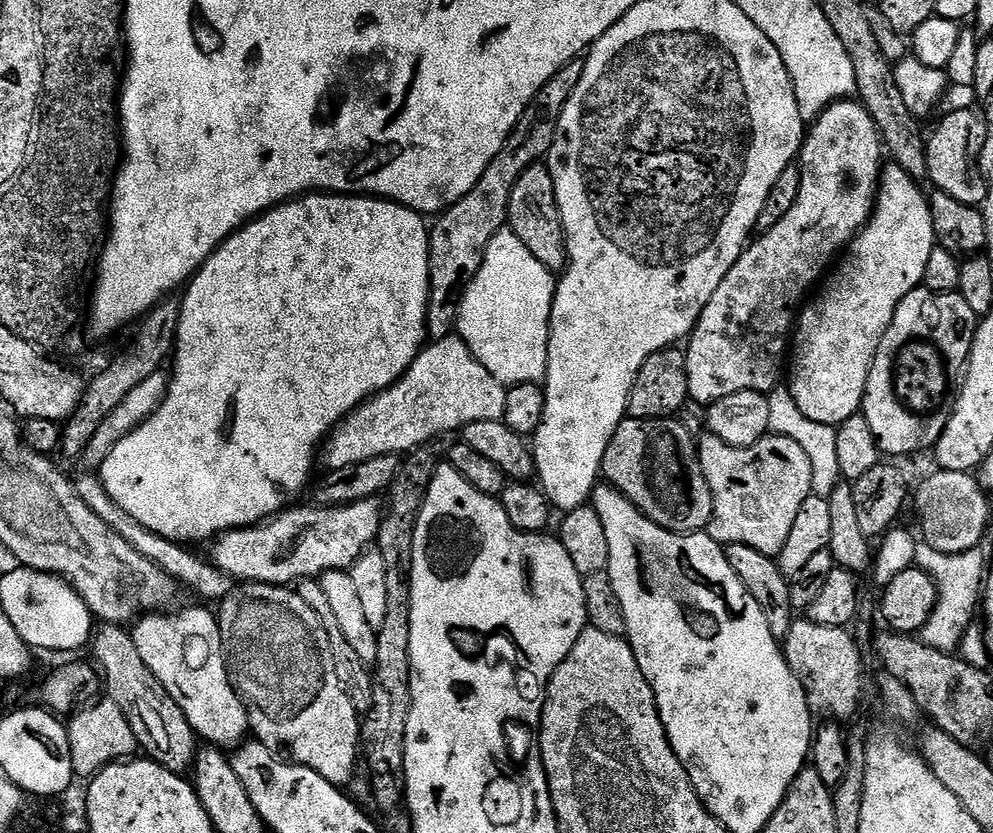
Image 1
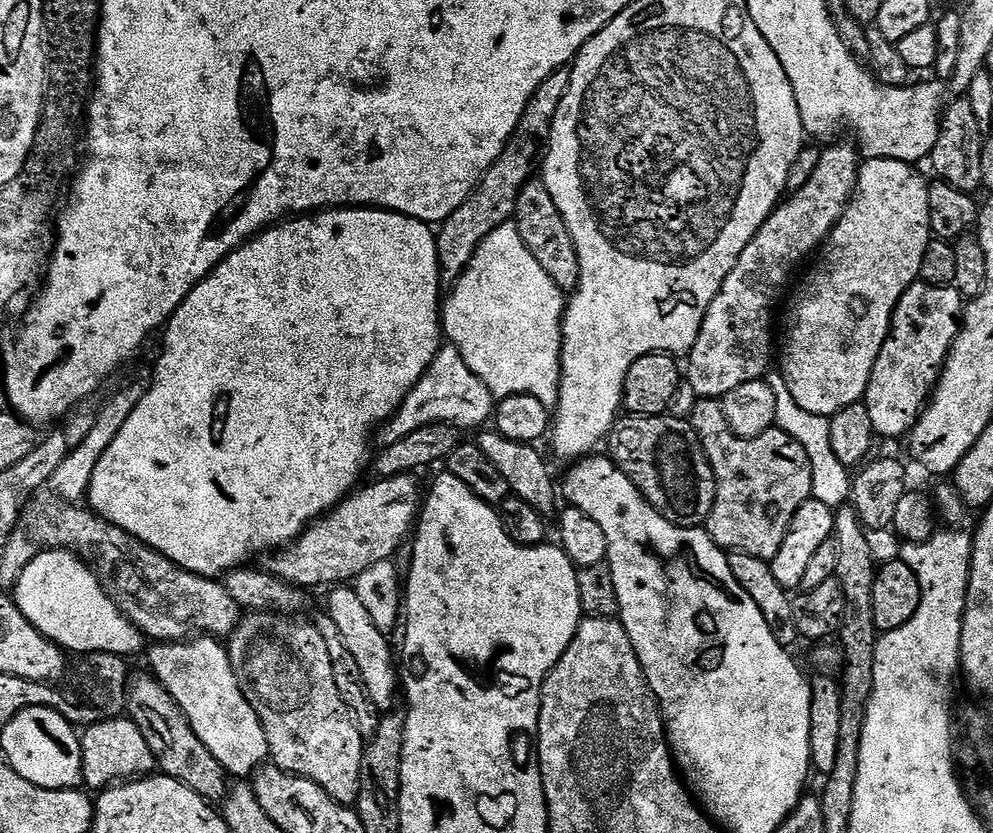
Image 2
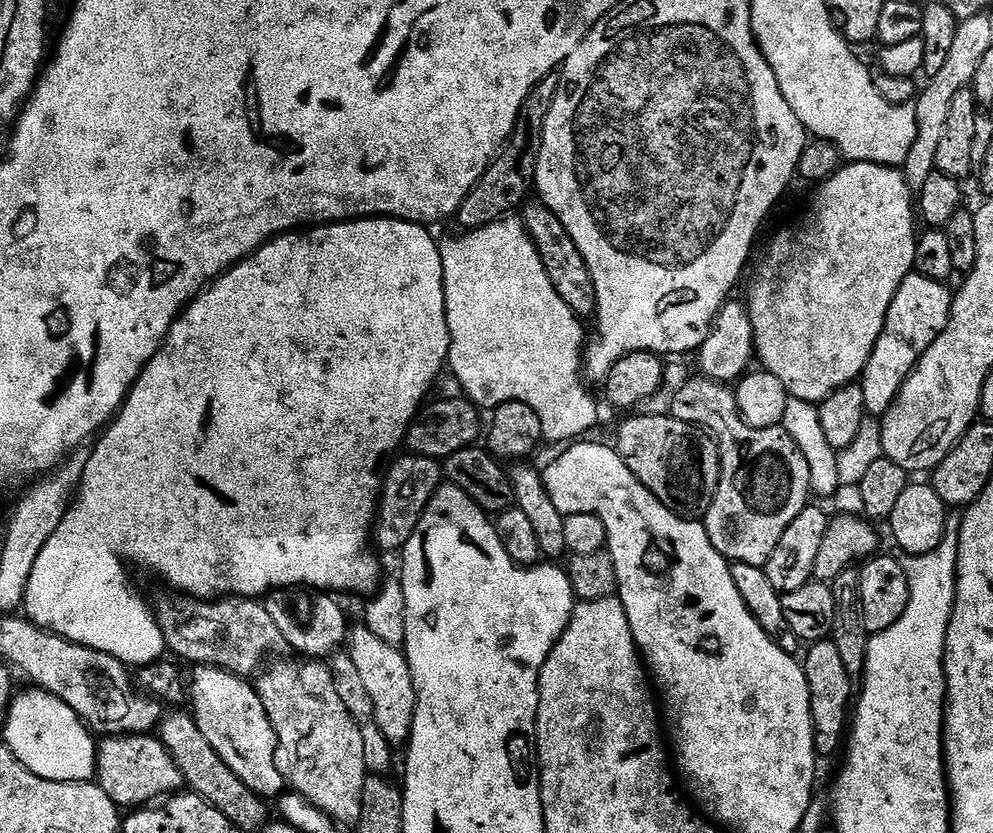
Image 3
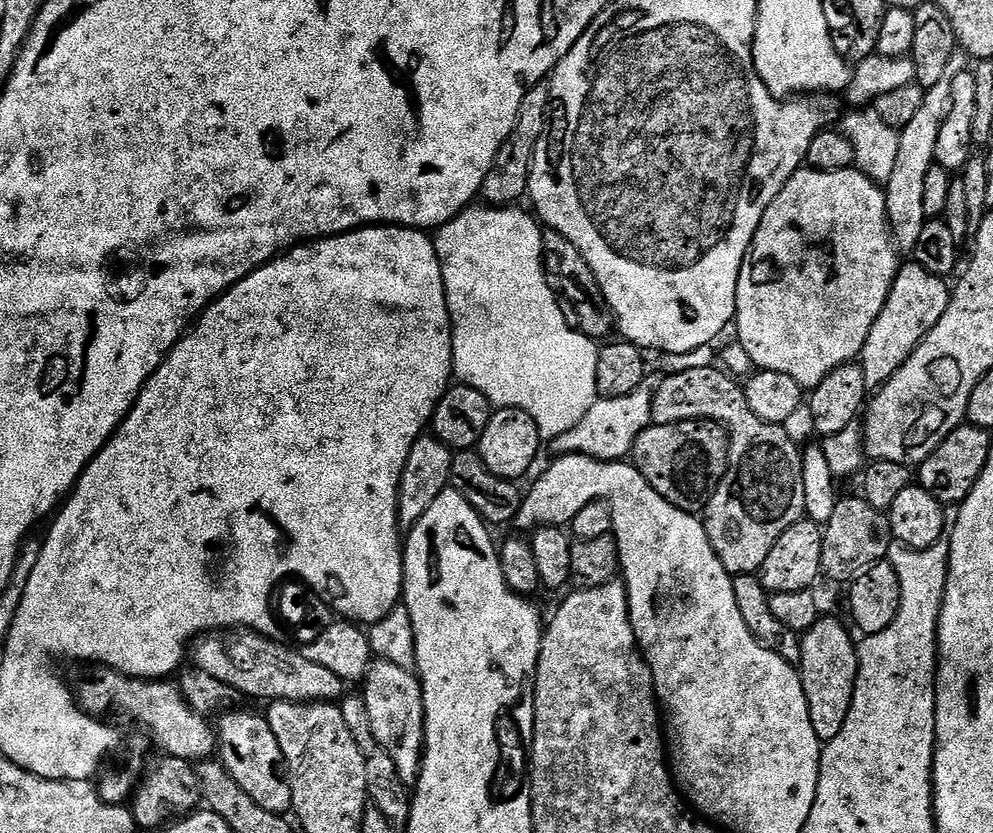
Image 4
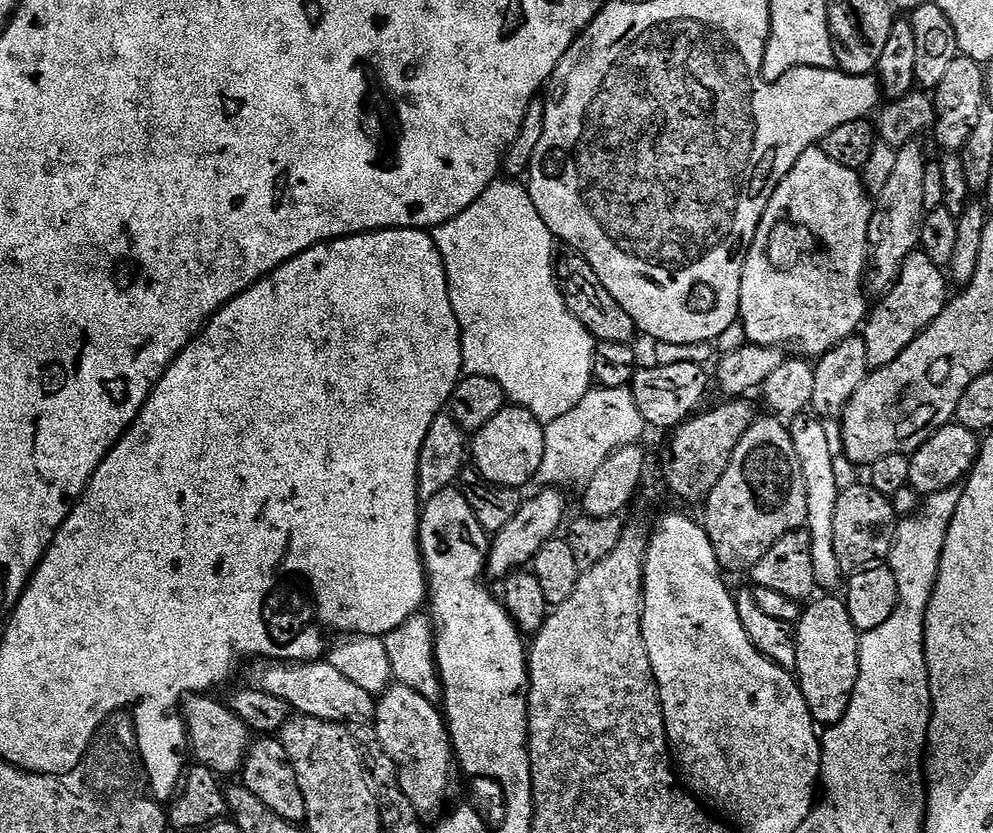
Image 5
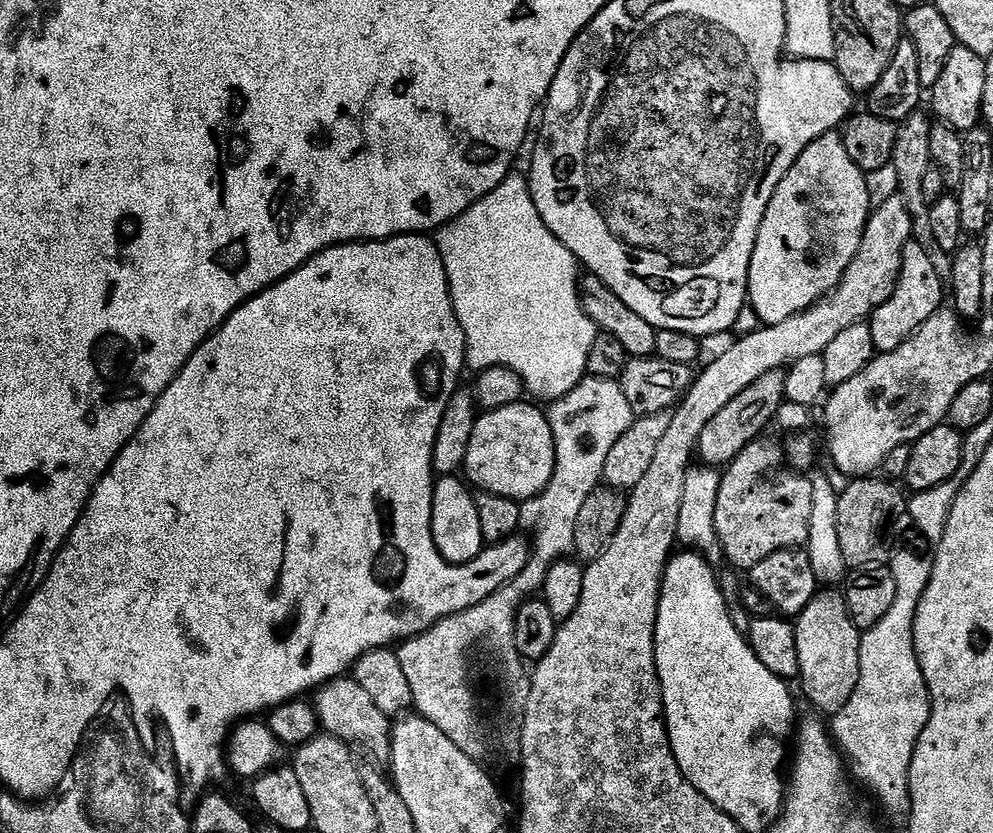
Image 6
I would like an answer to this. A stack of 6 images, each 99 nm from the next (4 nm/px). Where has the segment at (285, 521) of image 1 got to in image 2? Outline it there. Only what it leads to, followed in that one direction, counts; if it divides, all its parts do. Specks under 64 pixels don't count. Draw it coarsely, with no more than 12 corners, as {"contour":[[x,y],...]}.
{"contour":[[373,479],[279,549],[267,571],[344,586],[392,560],[424,492]]}

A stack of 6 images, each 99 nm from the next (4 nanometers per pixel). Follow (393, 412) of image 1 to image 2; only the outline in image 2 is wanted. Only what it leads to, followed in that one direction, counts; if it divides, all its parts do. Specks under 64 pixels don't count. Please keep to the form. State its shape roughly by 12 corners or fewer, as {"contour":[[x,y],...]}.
{"contour":[[441,347],[378,432],[387,446],[431,424],[479,429],[494,398]]}

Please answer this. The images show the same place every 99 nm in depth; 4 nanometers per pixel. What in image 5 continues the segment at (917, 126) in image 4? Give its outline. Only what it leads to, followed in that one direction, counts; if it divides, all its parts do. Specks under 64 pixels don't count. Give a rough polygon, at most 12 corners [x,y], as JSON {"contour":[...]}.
{"contour":[[919,143],[897,151],[894,171],[874,196],[866,284],[895,284],[920,247]]}

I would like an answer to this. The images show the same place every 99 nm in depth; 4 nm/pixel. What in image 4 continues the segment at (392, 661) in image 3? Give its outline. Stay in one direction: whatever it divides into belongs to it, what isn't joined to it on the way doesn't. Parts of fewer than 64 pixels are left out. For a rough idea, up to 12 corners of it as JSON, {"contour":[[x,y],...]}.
{"contour":[[377,659],[362,695],[374,738],[415,785],[424,759],[424,686]]}

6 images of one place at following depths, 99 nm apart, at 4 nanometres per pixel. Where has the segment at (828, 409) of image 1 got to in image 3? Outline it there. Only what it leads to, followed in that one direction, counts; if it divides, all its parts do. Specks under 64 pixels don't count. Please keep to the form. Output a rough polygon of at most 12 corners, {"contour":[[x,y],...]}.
{"contour":[[848,162],[782,229],[755,355],[819,405],[859,381],[909,251],[900,168]]}

